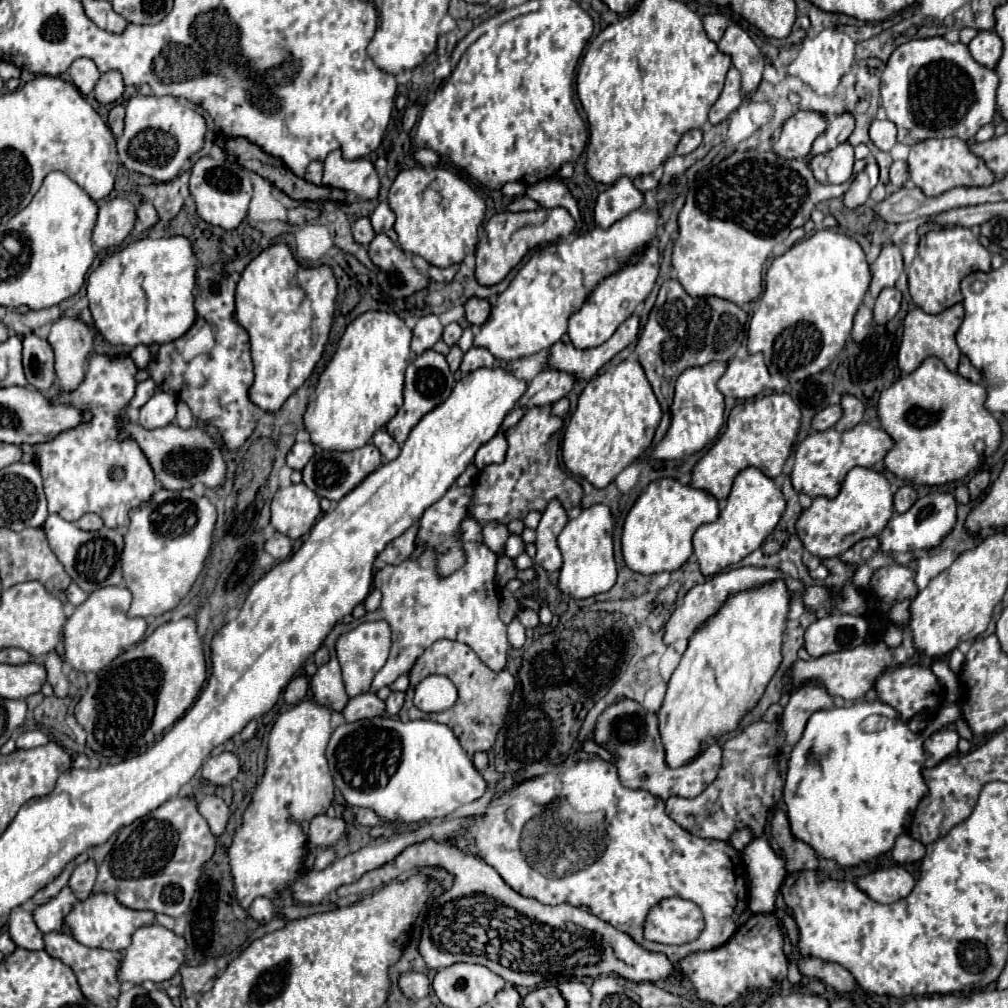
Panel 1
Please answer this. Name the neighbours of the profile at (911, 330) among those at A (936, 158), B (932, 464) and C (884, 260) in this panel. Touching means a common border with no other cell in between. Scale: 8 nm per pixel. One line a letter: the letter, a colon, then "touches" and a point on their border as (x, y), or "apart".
A: apart
B: touches (937, 358)
C: apart

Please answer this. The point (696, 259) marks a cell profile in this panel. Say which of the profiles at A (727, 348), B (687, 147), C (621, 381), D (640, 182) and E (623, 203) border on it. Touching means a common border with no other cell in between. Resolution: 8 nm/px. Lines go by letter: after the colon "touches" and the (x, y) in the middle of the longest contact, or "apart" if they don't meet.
A: touches (706, 296)
B: apart
C: apart
D: apart
E: apart

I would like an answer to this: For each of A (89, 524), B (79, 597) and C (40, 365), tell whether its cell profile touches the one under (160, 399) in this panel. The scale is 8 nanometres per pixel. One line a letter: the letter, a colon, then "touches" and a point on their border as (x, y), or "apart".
A: apart
B: apart
C: apart

